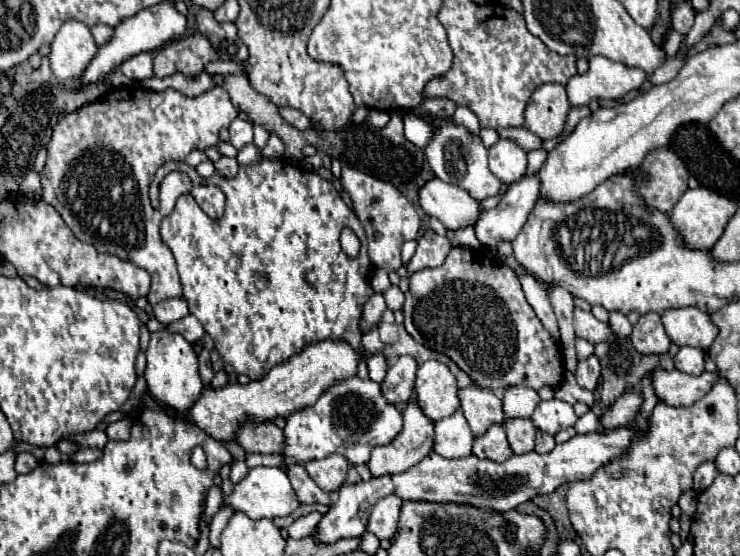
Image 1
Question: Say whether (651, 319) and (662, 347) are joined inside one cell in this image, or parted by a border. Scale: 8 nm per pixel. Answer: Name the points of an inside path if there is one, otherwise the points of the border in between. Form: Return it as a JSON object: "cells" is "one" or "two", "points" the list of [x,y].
{"cells":"one","points":[[659,329]]}

